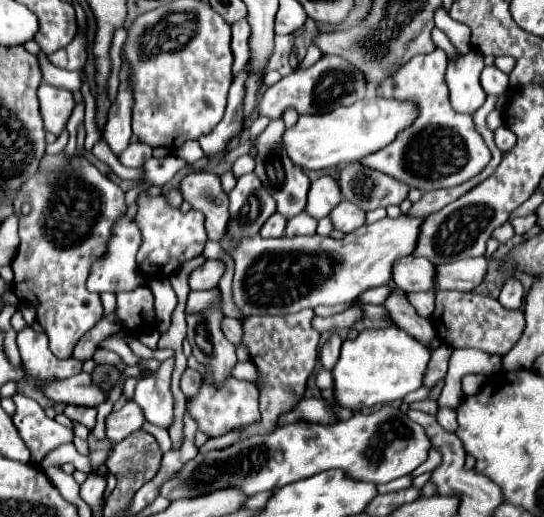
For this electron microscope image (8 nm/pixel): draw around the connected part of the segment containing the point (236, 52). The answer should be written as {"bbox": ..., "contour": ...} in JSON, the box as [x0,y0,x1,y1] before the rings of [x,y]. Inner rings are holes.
{"bbox":[231,20,249,76],"contour":[[[241,20],[239,24],[231,26],[233,36],[231,36],[231,50],[233,50],[233,76],[237,76],[245,64],[247,64],[247,40],[249,40],[249,24],[247,20]]]}

